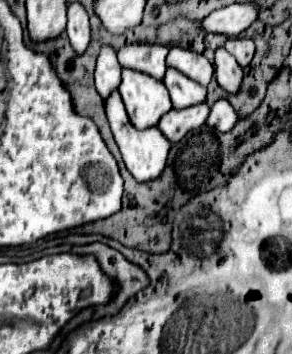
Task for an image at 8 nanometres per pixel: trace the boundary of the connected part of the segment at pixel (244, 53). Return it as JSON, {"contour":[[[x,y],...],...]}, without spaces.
{"contour":[[[240,37],[228,39],[224,47],[226,47],[228,53],[232,53],[238,59],[240,67],[248,67],[250,65],[250,61],[254,57],[254,41],[252,39],[240,39]]]}

